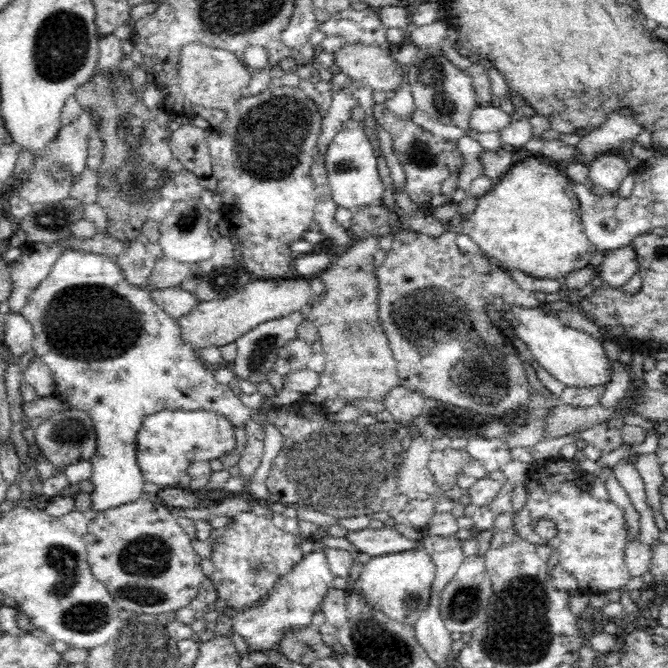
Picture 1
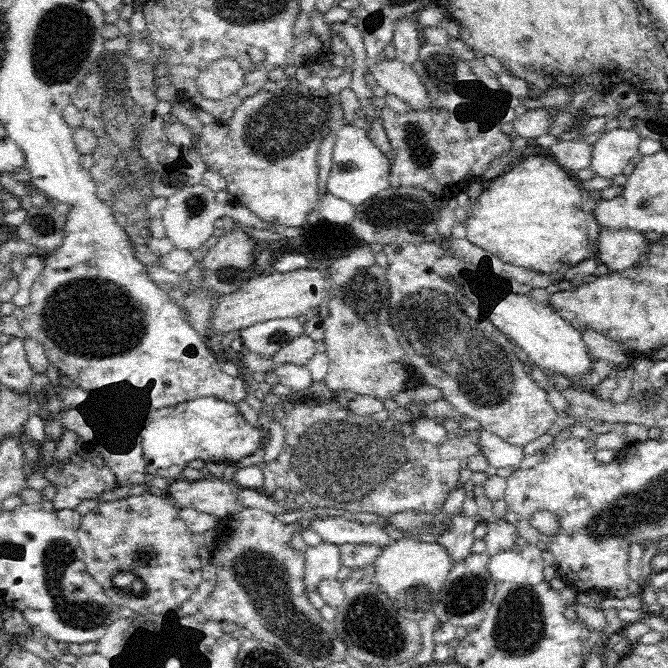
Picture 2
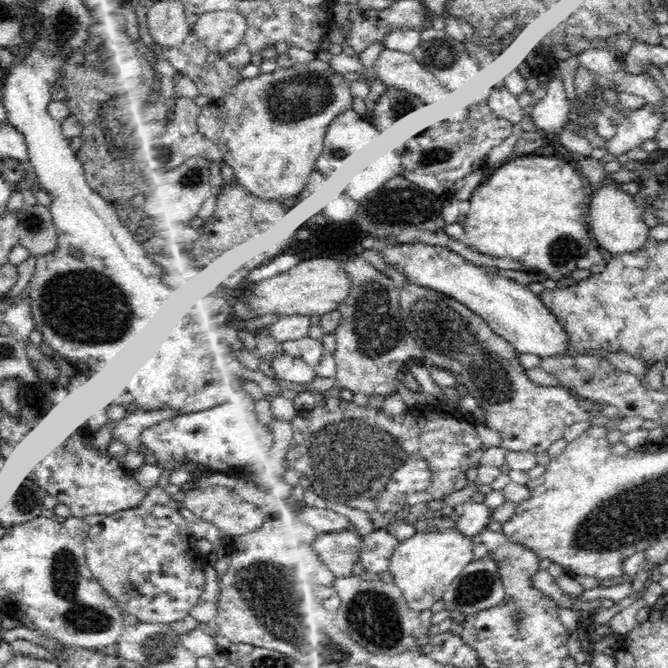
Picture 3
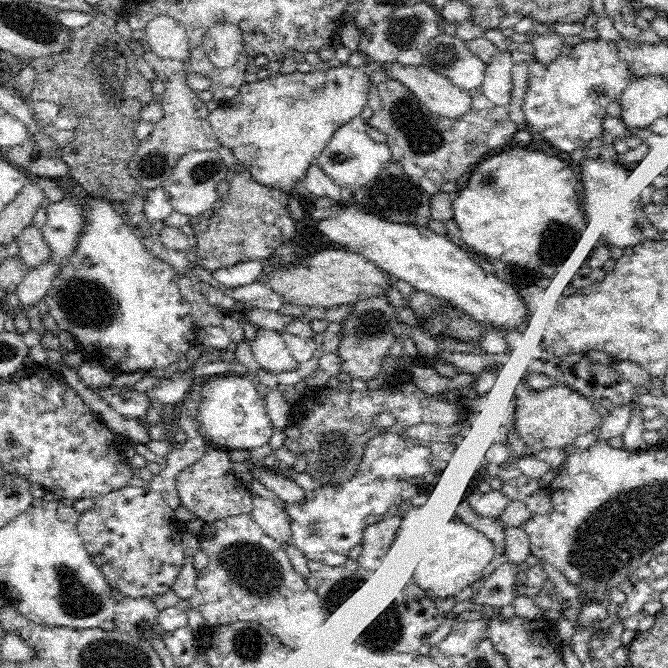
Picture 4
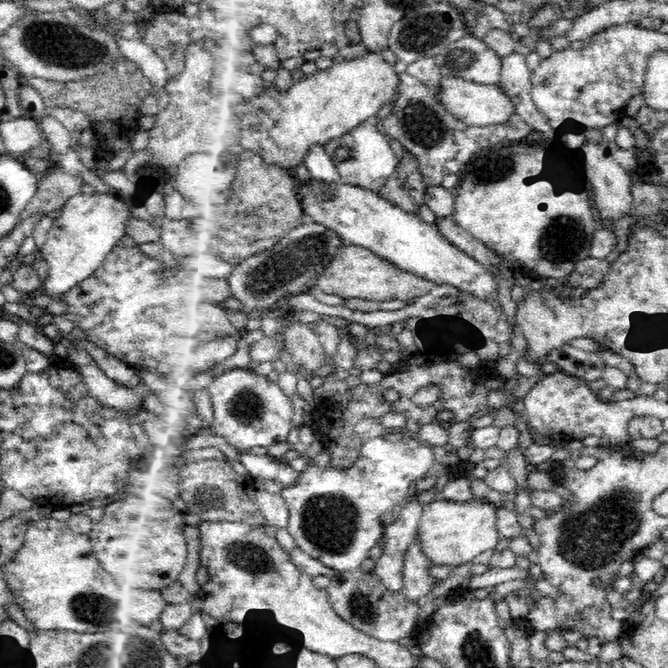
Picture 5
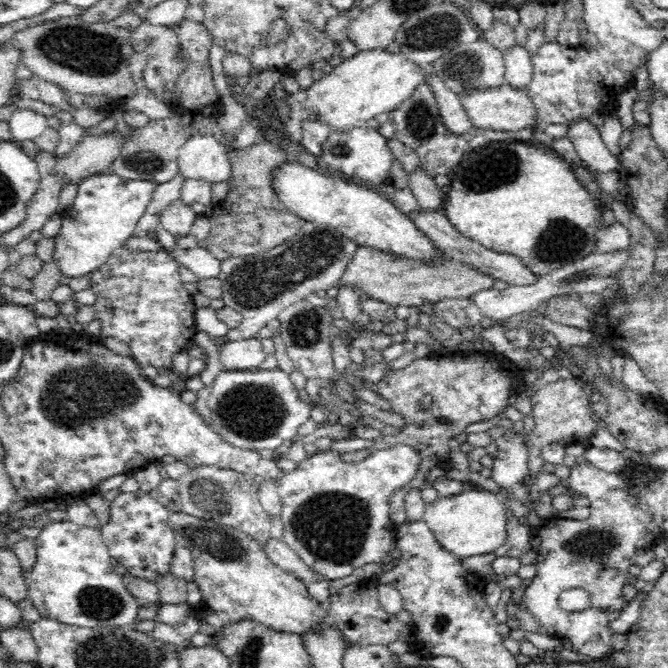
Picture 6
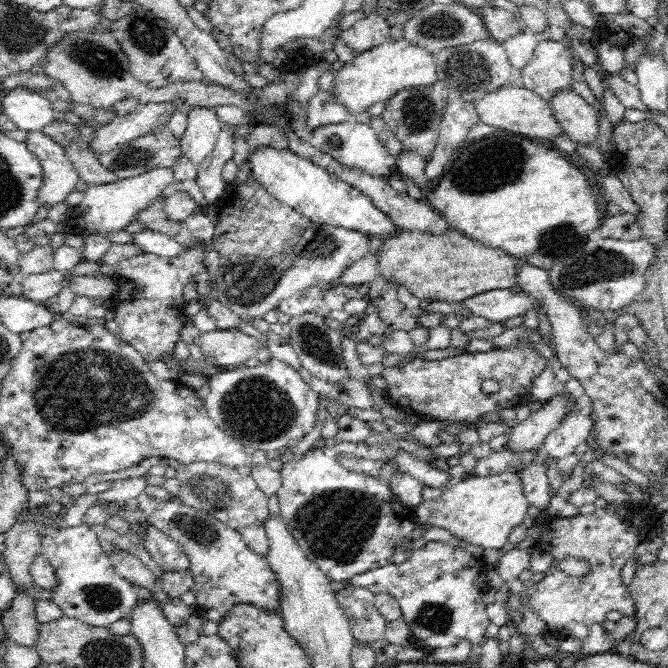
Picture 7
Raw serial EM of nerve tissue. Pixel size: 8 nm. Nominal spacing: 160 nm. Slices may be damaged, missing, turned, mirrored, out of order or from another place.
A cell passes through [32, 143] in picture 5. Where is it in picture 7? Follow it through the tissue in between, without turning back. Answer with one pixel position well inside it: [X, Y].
[30, 111]

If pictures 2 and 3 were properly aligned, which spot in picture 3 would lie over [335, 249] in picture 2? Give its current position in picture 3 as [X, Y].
[337, 248]

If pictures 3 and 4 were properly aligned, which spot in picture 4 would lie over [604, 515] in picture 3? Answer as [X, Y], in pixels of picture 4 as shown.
[609, 521]

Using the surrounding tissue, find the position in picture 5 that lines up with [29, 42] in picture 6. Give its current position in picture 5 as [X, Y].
[28, 47]

